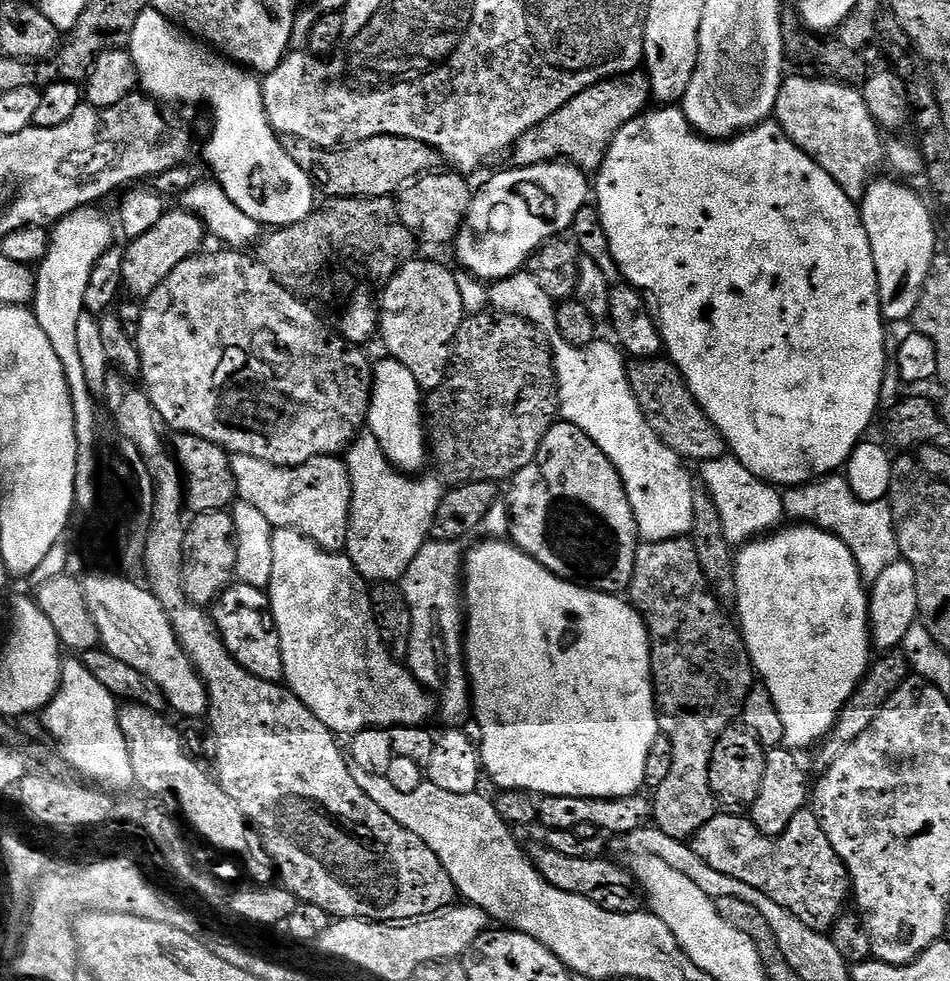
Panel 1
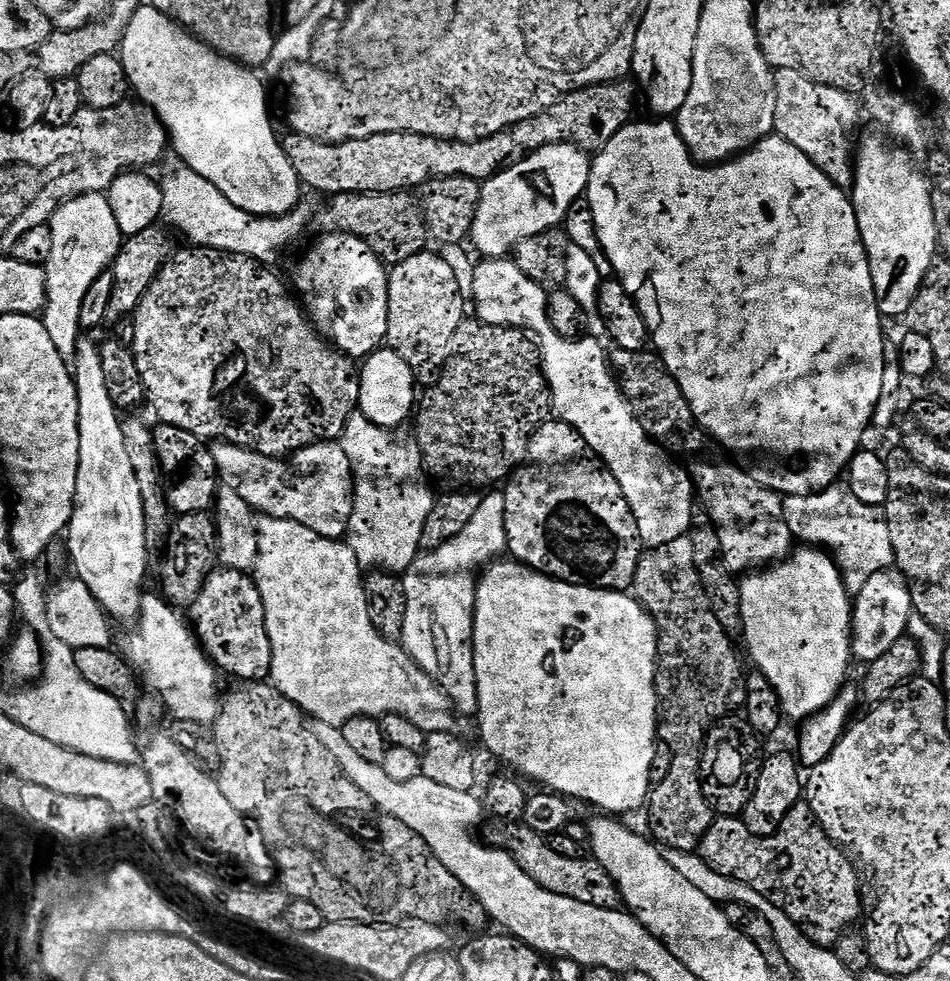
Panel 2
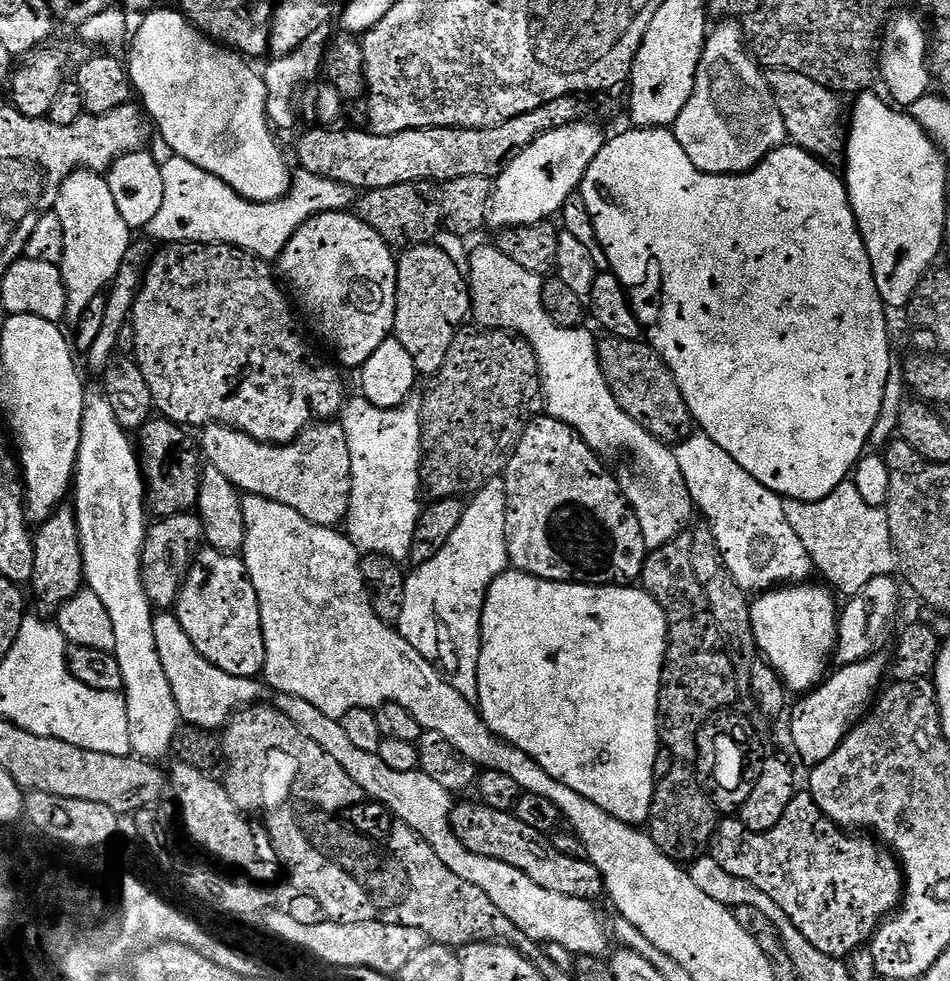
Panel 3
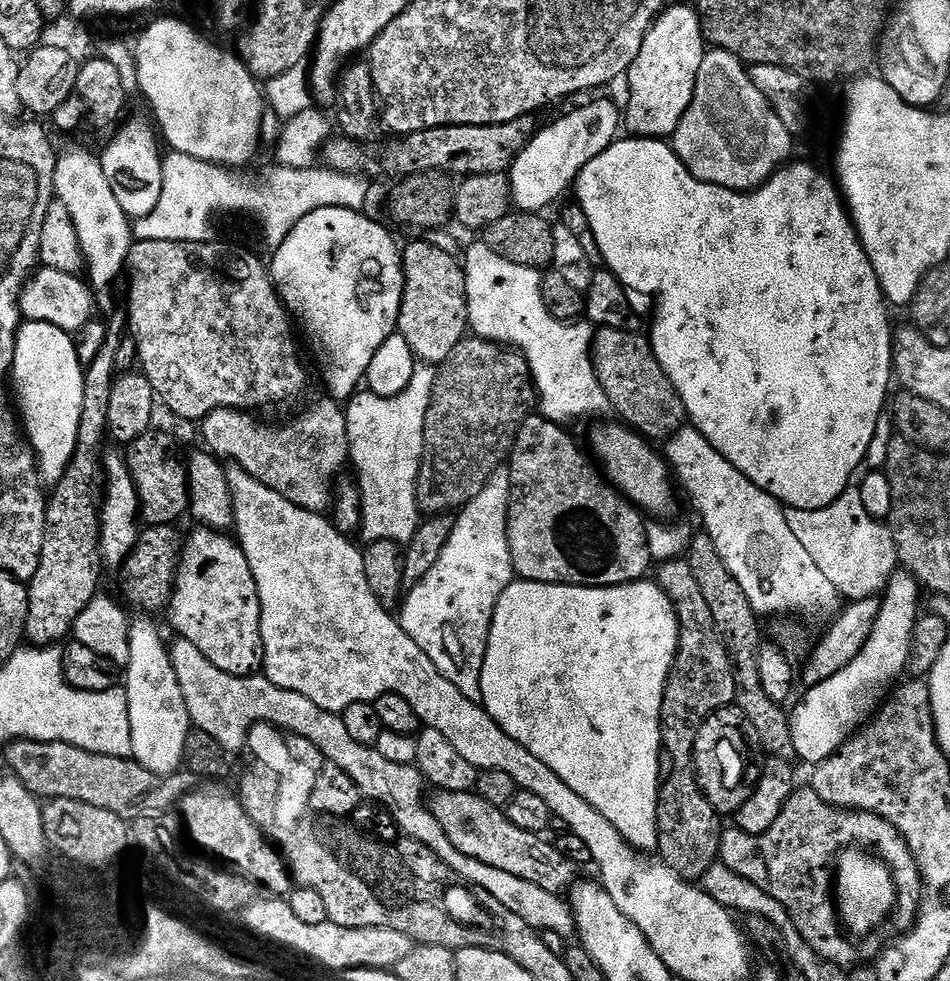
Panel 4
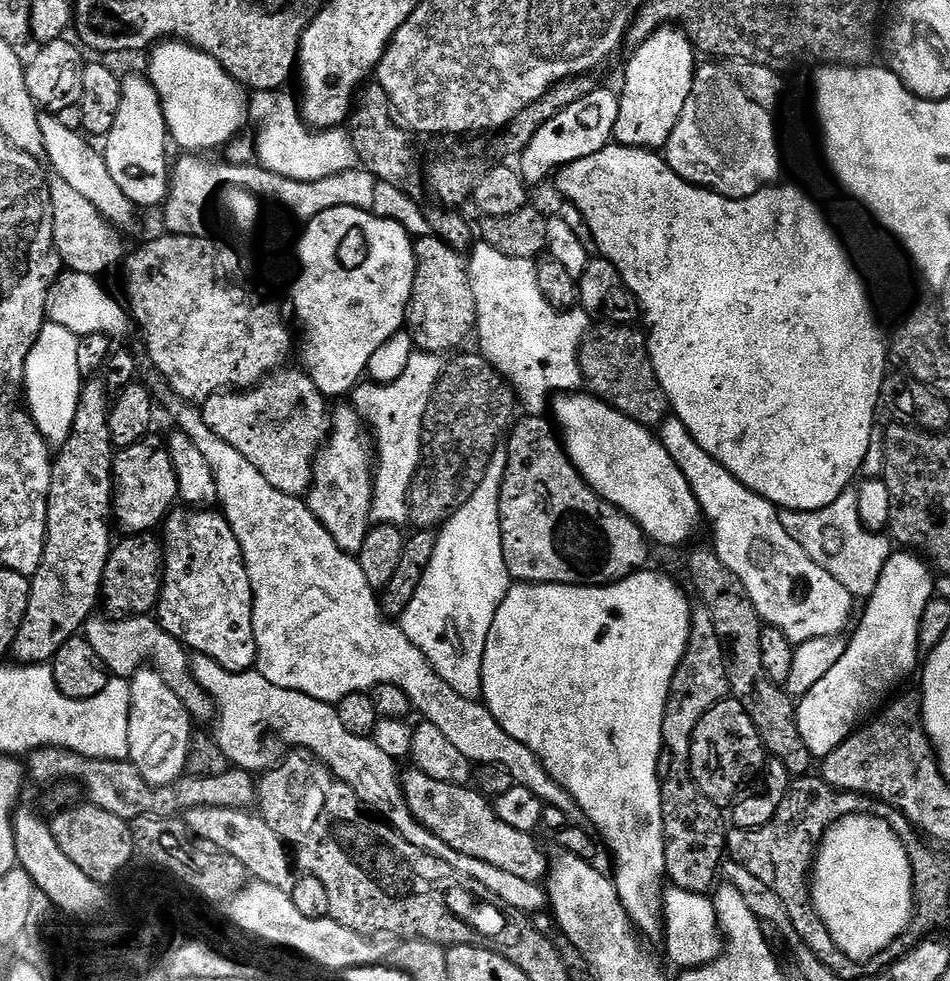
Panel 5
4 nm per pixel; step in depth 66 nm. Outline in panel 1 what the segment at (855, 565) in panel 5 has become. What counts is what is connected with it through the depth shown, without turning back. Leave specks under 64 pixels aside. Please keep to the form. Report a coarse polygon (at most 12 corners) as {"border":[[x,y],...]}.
{"border":[[843,475],[789,487],[789,521],[844,542],[865,581],[900,556],[891,504]]}

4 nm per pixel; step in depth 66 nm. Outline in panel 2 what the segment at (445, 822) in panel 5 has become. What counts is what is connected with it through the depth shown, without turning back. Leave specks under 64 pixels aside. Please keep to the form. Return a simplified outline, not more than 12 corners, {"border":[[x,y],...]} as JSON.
{"border":[[523,822],[505,828],[504,851],[550,894],[621,907],[597,860],[566,858]]}

